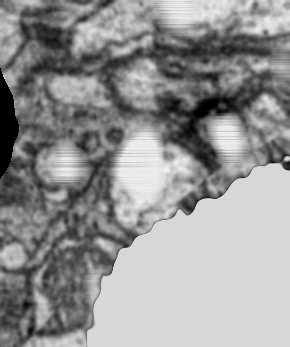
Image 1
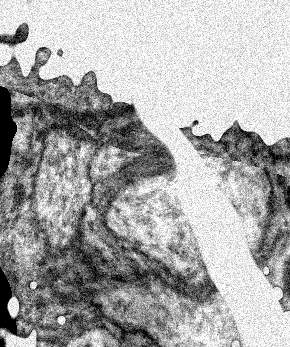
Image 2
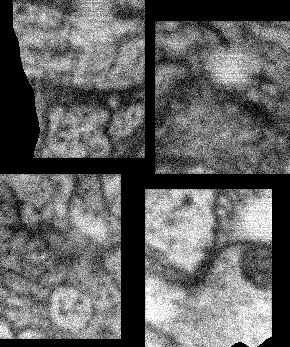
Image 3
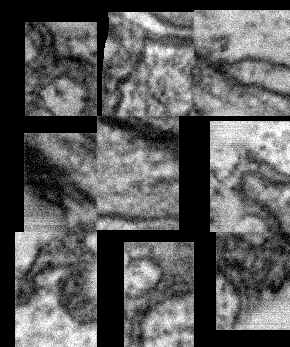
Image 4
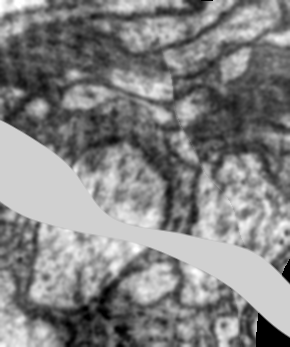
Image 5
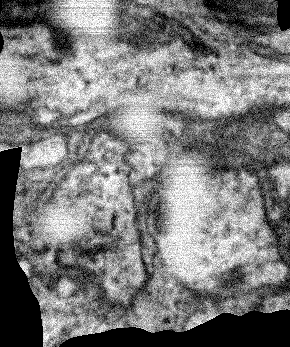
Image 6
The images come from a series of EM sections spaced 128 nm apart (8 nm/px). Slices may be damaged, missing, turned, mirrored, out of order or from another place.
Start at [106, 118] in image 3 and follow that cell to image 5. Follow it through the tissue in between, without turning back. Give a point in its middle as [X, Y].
[249, 227]

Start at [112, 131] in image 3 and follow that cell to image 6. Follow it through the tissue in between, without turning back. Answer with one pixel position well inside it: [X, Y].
[150, 157]

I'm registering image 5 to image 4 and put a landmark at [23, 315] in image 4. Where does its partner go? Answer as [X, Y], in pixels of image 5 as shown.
[36, 319]

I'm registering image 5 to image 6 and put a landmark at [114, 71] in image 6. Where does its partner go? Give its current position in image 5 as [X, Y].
[185, 98]

